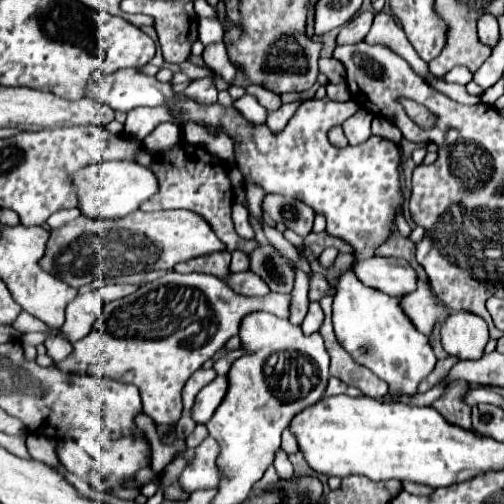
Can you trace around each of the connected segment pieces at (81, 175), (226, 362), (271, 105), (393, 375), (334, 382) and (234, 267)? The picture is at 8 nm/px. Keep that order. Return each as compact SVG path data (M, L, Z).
M126 160L90 164L78 170L78 174L74 174L74 184L78 186L78 208L82 206L80 212L90 218L122 218L130 212L140 210L146 200L158 194L156 174L138 162Z
M236 350L236 352L230 352L226 358L222 358L222 360L218 360L218 362L214 362L214 370L216 370L216 374L220 374L220 376L224 376L226 372L228 372L228 368L230 368L230 364L234 362L234 358L238 358L242 352L240 350Z
M250 84L246 86L246 92L254 94L266 110L277 110L282 104L280 97L268 88L264 88L262 84Z
M350 268L336 278L334 290L332 322L338 344L354 358L354 362L386 380L390 384L390 394L414 394L420 380L432 372L436 356L430 340L412 324L398 298L390 298L388 294L358 282L358 276Z
M330 378L328 386L326 386L326 392L324 392L324 396L328 398L328 396L334 396L334 394L348 394L348 396L362 396L362 392L360 392L358 388L352 388L352 386L344 384L344 382L342 382L342 380L338 380L338 378Z
M234 250L232 252L232 262L230 262L230 270L232 272L242 272L250 268L250 254L242 252L242 250Z

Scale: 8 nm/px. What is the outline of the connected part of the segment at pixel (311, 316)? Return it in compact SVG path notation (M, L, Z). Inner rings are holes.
M310 302L310 306L308 306L308 314L306 314L304 322L302 322L302 330L304 330L306 334L318 332L322 320L324 320L324 314L322 314L320 304L318 304L318 302Z

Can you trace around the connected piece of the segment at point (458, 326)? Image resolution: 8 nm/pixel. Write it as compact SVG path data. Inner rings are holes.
M456 310L448 314L440 326L440 334L444 350L460 360L480 358L488 342L486 322L468 310Z

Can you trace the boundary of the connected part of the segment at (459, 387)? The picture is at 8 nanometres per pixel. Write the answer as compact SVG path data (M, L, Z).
M458 380L458 382L452 382L446 392L442 394L442 398L438 398L434 402L434 408L452 424L458 424L458 426L466 426L466 428L472 428L470 424L470 406L466 406L466 402L462 400L464 394L468 394L470 386L464 382L464 380Z

